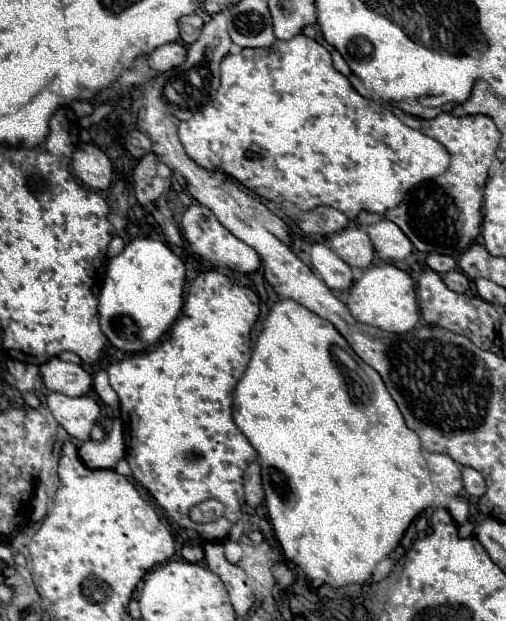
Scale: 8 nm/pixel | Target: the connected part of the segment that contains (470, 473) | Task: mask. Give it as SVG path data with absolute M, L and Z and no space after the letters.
M463 466L463 484L465 484L465 492L471 496L483 496L485 494L485 480L475 468Z

